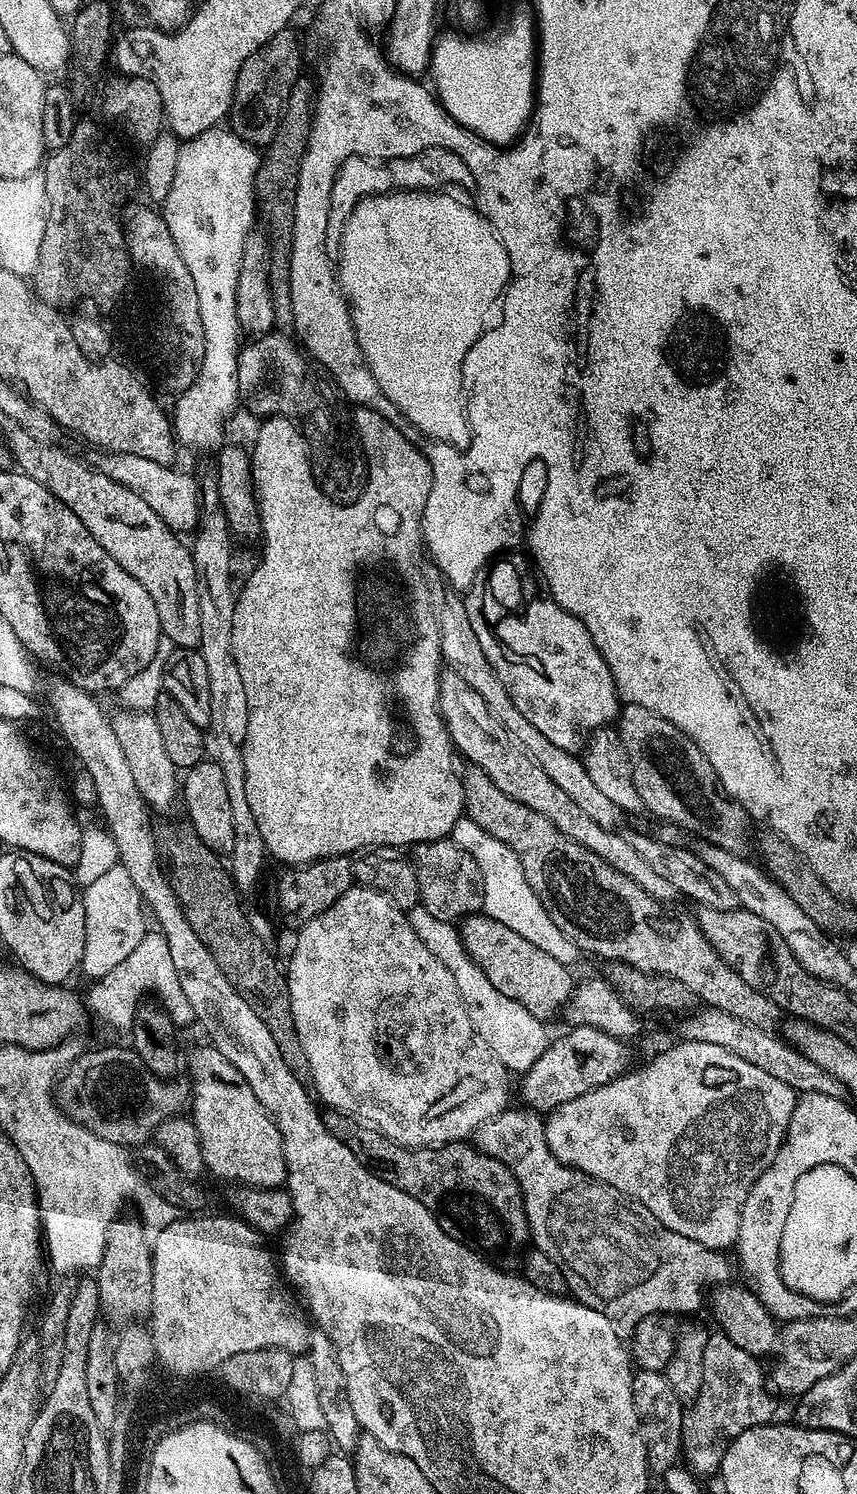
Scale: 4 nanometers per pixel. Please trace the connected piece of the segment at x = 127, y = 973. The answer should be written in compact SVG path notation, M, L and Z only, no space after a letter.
M156 930L145 931L138 946L134 946L134 950L122 962L118 962L118 966L114 966L110 974L95 981L91 987L88 996L86 995L86 1004L91 1015L93 1012L102 1023L109 1024L112 1028L127 1029L131 1025L132 1013L135 1012L136 1005L141 1003L143 996L140 995L143 992L153 992L157 996L153 997L162 1005L173 1024L183 1026L196 1020L190 1001L178 982L178 974L174 971L170 946L166 946L166 938Z

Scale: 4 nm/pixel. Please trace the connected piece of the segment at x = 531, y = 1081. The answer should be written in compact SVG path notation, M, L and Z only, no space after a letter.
M578 1024L567 1029L540 1057L524 1069L520 1080L520 1096L531 1111L547 1114L552 1109L578 1098L606 1082L624 1075L633 1067L632 1052L619 1036L611 1036L594 1026Z

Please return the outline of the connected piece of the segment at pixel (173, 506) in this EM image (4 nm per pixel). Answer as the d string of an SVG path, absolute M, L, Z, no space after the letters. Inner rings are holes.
M120 454L115 458L104 459L108 460L98 464L99 470L114 479L115 482L121 483L122 486L129 487L130 490L141 495L155 514L158 514L162 522L168 524L172 531L184 534L184 532L191 533L195 529L200 519L198 480L187 476L184 472L179 472L176 466L159 464L150 458Z

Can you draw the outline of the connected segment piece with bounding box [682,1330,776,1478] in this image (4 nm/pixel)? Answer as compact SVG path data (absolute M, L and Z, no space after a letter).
M716 1330L709 1335L702 1354L702 1386L694 1401L696 1413L693 1416L691 1413L691 1424L682 1449L683 1461L694 1476L715 1477L729 1442L738 1434L767 1424L775 1417L772 1416L776 1412L773 1393L766 1383L765 1369L763 1372L760 1364L761 1361L746 1354L742 1346L734 1346L734 1342L730 1342L723 1332Z

